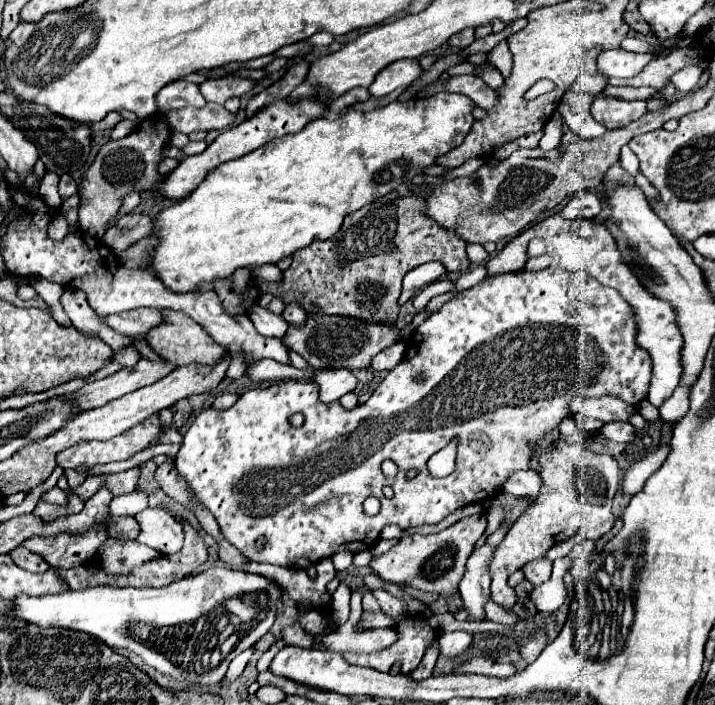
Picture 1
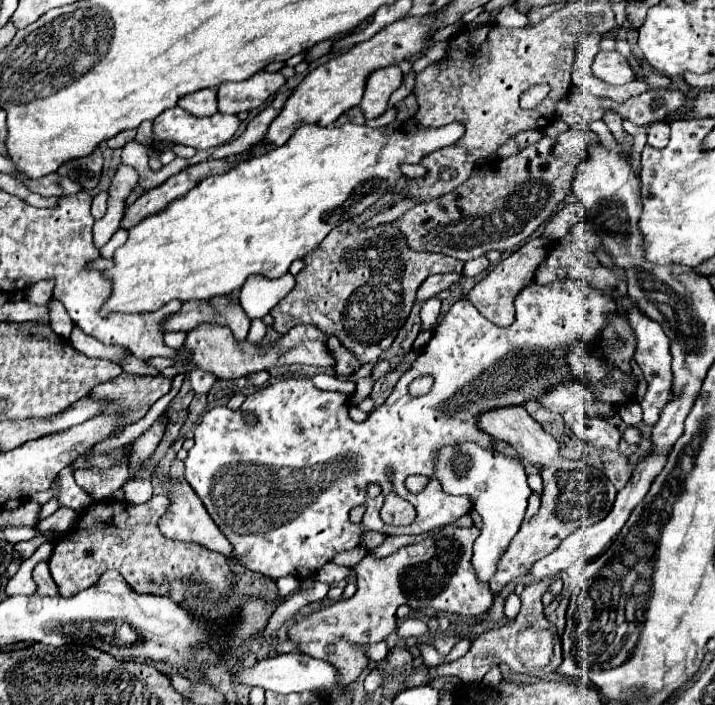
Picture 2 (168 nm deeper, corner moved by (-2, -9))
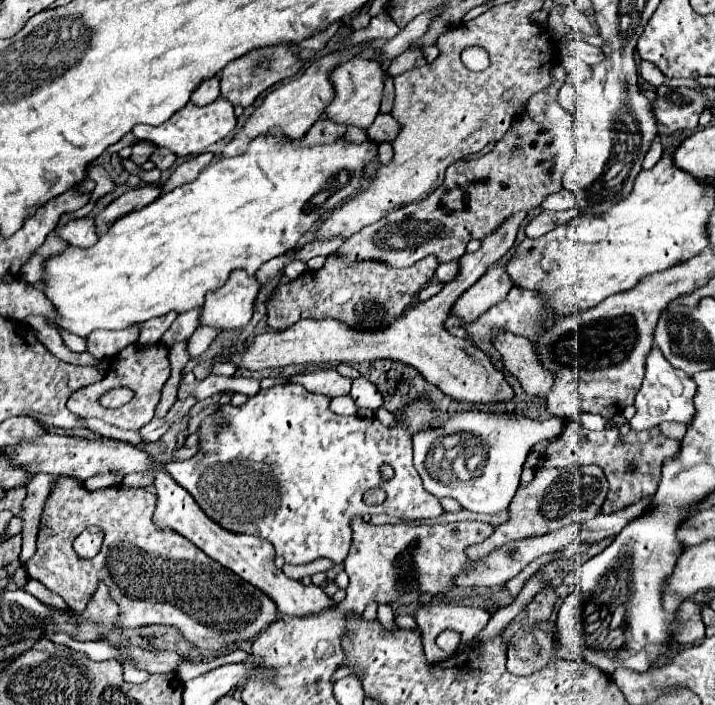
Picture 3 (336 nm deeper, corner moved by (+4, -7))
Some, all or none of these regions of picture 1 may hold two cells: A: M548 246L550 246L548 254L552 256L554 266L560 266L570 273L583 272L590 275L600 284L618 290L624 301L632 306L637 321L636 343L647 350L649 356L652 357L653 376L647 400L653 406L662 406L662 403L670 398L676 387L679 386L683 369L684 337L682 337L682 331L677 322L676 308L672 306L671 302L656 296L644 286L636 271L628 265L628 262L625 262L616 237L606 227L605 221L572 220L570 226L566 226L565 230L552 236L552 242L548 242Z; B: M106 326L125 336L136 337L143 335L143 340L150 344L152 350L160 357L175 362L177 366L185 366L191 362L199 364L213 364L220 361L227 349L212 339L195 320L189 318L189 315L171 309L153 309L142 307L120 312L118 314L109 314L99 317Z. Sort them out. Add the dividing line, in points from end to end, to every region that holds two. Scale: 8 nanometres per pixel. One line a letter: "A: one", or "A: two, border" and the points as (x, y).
A: one
B: two, border (161, 309), (161, 320), (142, 334)

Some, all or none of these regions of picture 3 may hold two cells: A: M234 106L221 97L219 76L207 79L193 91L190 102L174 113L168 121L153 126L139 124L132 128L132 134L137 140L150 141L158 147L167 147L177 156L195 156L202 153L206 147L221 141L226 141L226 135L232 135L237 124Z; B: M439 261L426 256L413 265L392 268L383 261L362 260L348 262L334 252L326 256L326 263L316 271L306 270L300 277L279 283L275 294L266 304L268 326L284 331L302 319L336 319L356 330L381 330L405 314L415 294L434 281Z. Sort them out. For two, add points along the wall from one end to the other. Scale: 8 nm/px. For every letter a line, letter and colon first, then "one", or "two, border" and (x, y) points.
A: two, border (220, 97), (204, 106), (190, 102)
B: one

